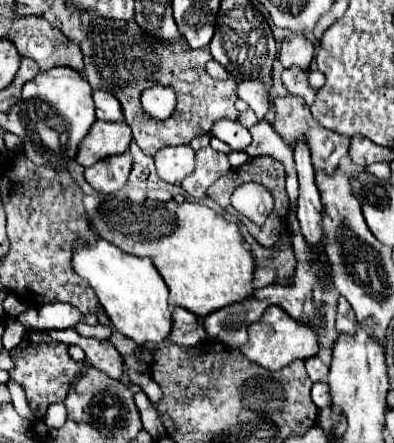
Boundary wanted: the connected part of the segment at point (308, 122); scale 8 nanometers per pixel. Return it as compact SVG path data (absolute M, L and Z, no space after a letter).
M287 96L287 98L275 98L273 104L271 104L271 126L273 130L283 138L283 142L287 146L293 146L297 140L305 138L307 140L307 146L309 146L309 152L311 152L311 162L313 162L313 168L315 170L323 170L325 174L333 174L337 170L337 162L341 156L347 156L349 152L349 142L351 138L347 138L345 134L337 134L333 130L327 130L323 128L309 112L307 104L301 100L301 98L293 98L293 96Z

